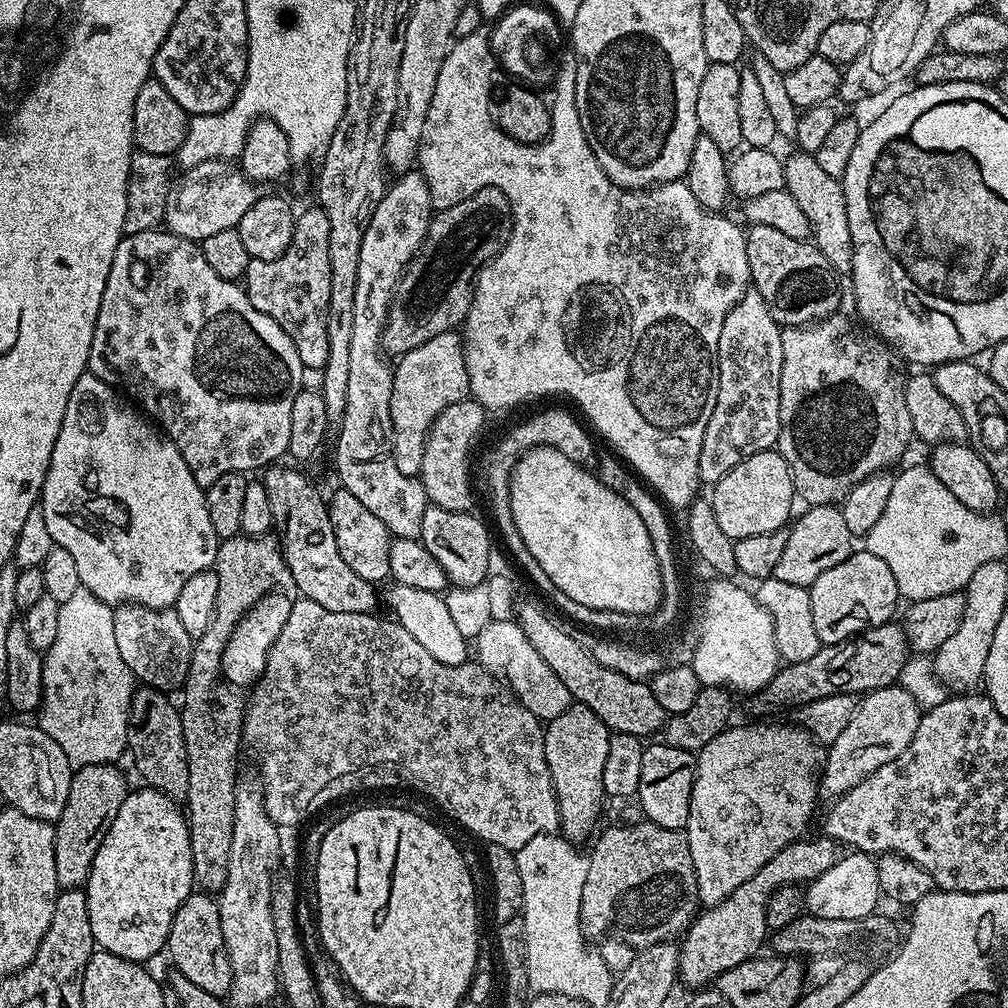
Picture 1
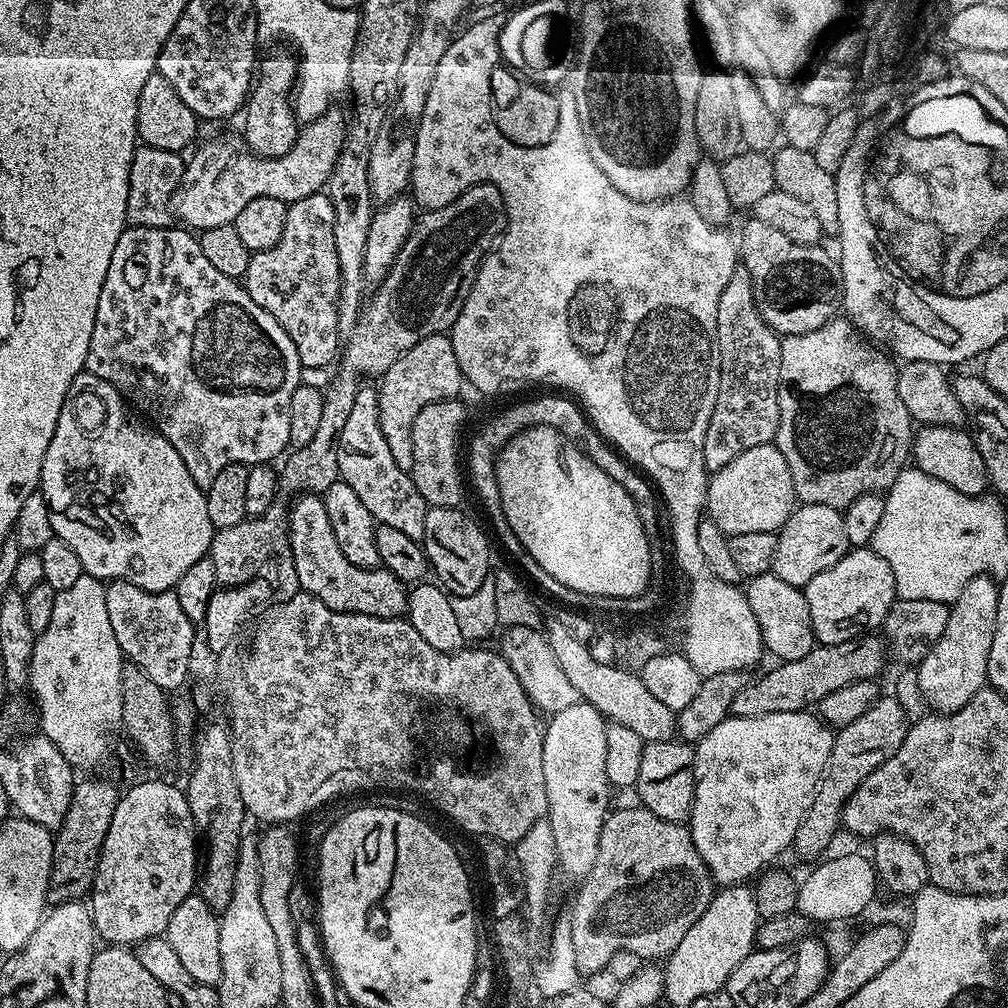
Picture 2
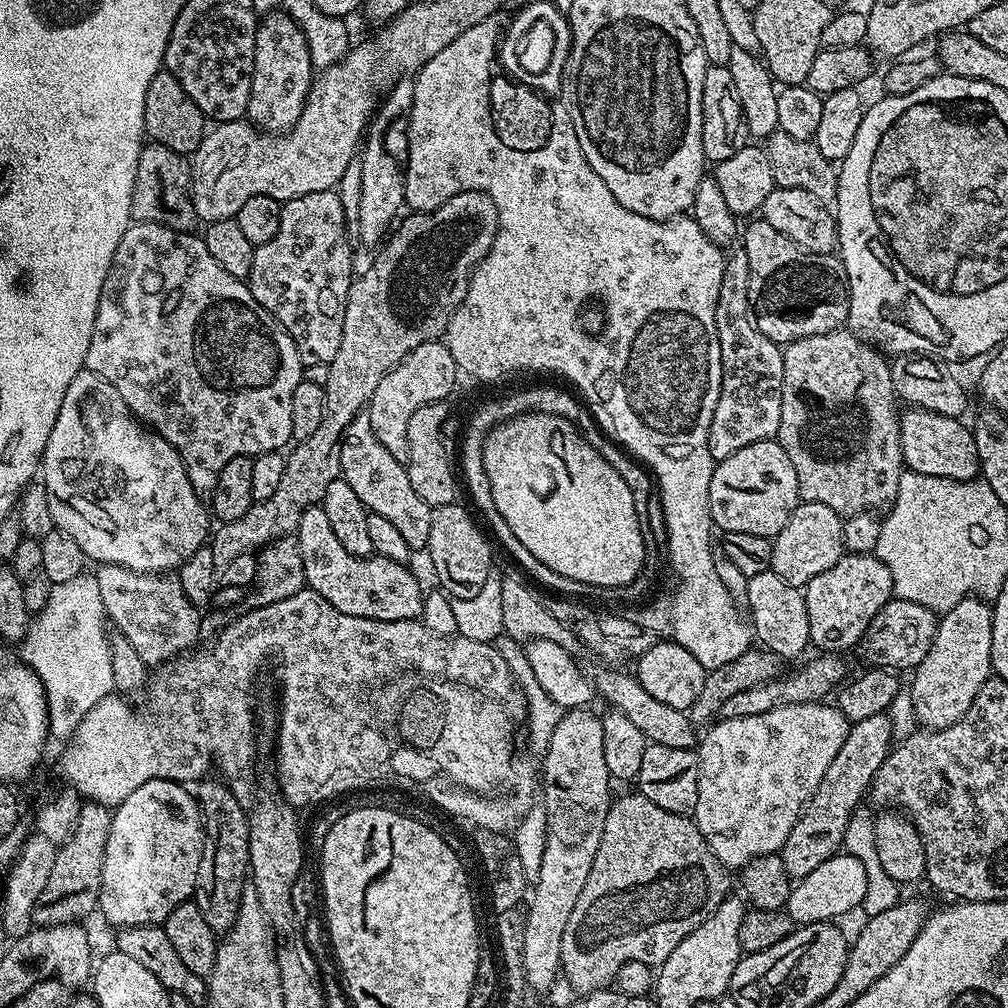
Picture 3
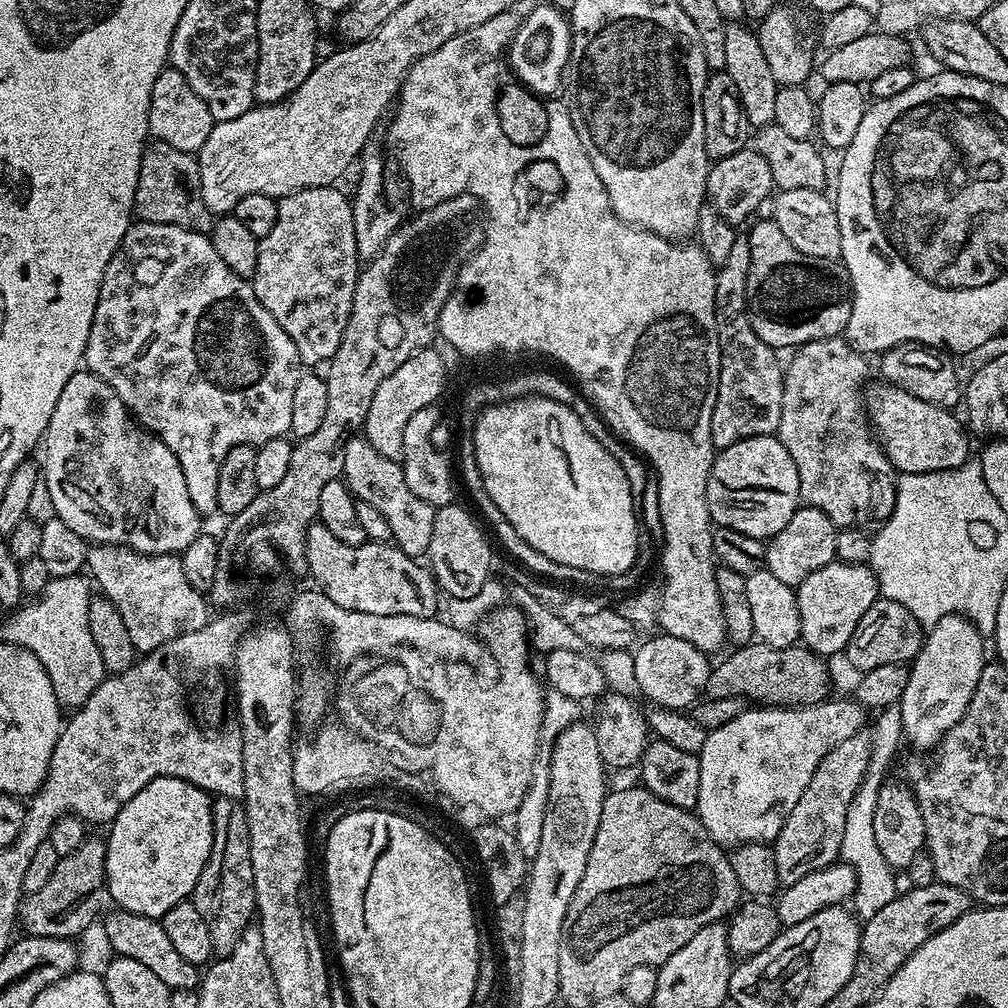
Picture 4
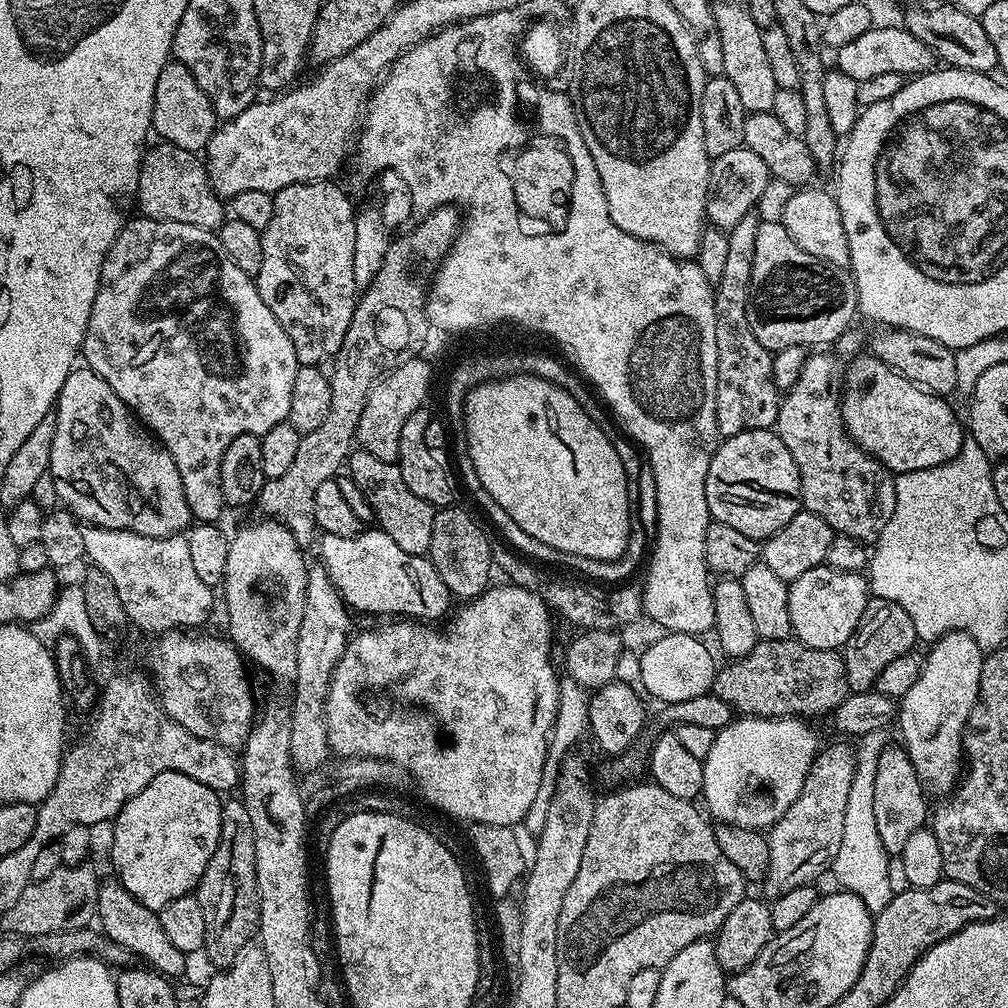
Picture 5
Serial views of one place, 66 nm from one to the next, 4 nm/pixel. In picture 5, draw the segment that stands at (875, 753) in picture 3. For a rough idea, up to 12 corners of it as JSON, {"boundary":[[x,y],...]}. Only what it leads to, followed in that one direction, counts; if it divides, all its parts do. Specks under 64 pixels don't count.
{"boundary":[[816,753],[767,829],[775,898],[816,882],[842,846],[856,753]]}

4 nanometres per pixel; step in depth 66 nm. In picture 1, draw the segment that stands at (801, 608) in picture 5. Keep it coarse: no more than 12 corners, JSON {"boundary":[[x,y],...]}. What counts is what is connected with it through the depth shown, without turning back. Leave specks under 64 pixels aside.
{"boundary":[[854,550],[808,588],[821,645],[893,619],[890,566]]}

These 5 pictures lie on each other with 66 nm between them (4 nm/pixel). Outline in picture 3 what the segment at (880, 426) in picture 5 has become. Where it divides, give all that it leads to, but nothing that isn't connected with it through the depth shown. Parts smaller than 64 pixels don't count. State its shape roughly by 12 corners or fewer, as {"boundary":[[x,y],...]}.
{"boundary":[[900,412],[903,467],[938,478],[980,476],[963,419]]}

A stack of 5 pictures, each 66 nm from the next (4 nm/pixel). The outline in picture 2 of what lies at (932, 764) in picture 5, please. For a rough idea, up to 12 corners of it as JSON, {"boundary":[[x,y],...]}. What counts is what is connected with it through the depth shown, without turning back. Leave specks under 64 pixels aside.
{"boundary":[[975,576],[915,669],[929,709],[988,684],[1000,589]]}

